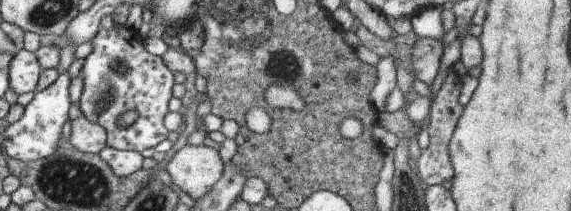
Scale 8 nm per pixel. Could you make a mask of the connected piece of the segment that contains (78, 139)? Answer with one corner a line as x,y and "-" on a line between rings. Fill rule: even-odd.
81,116
70,121
71,126
68,142
81,153
98,155
106,146
106,135
103,127
97,123
91,123
89,119

